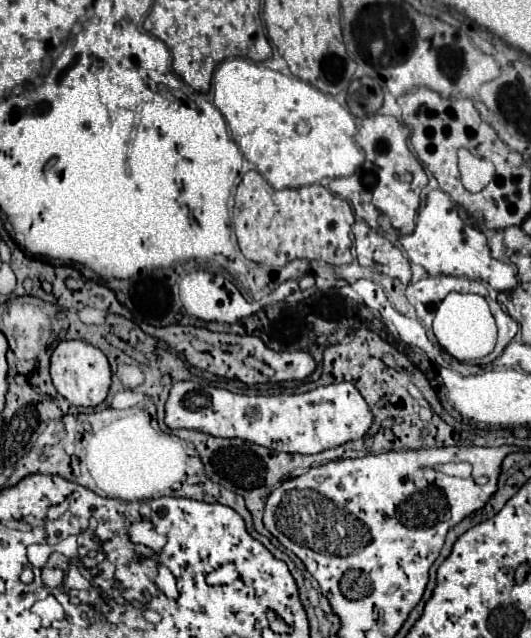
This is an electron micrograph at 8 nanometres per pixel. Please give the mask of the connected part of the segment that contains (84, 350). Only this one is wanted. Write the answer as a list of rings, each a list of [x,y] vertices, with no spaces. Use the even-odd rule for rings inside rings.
[[[61,341],[51,355],[51,379],[55,389],[77,407],[95,407],[105,401],[111,387],[109,361],[101,349],[87,341]]]

